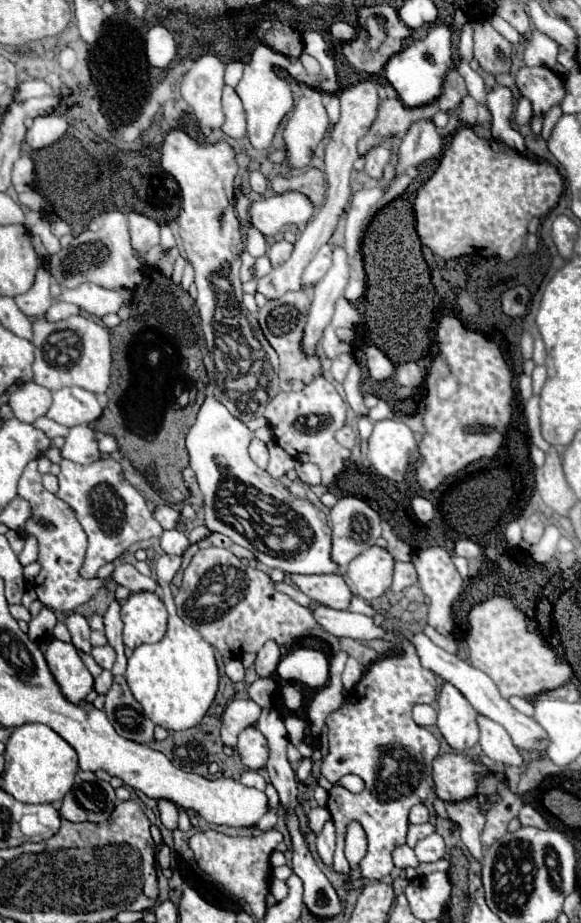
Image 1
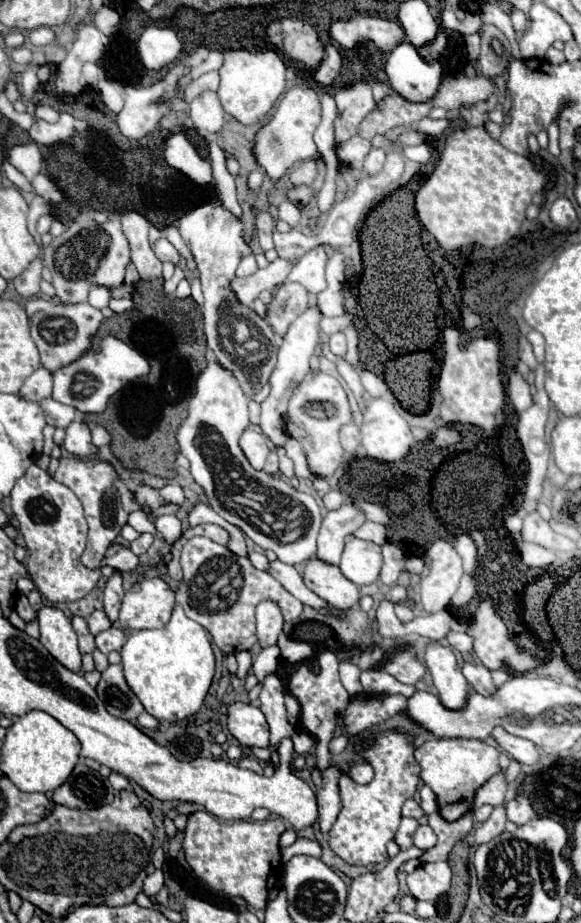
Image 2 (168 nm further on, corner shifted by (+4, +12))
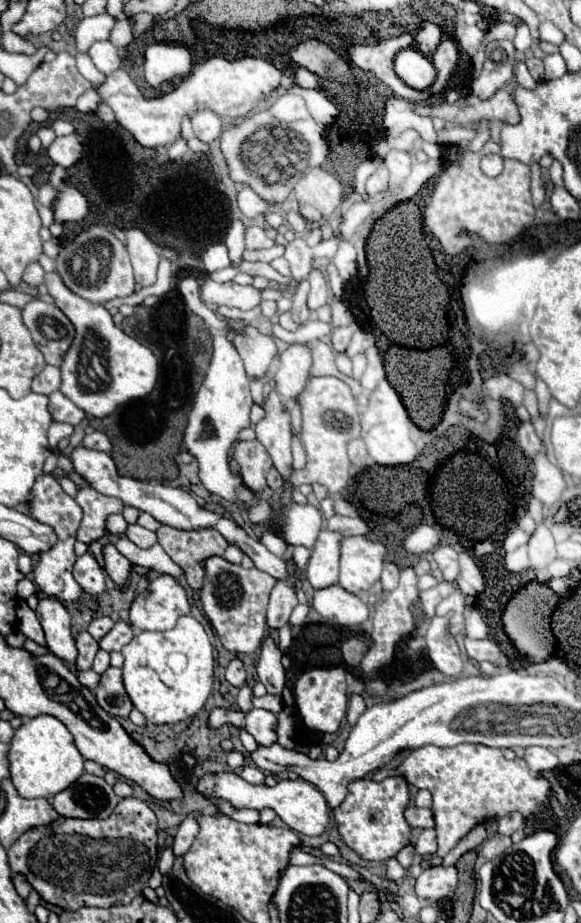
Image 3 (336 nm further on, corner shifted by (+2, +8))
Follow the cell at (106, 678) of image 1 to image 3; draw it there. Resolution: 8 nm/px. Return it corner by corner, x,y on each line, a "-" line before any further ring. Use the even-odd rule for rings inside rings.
100,649
100,651
96,653
96,659
94,659
94,667
92,667
92,669
94,669
96,673
104,673
108,667
110,667
110,655

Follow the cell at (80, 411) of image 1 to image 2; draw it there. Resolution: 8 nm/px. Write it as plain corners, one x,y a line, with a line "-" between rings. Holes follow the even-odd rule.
106,335
100,343
98,343
98,349
88,349
84,355
80,355
76,361
72,361
70,365
66,367
60,367
56,373
54,373
54,393
52,397
56,397
56,401
64,403
64,405
72,405
76,407
78,411
82,413
102,413
108,405
108,399
118,393
124,385
136,381
136,379
142,379
150,373
150,363
148,359
134,347
126,345
124,341
116,339
114,335
-
76,373
90,373
98,379
100,387
90,393
90,395
82,395
82,393
74,393
72,389
72,383
74,383
74,375

